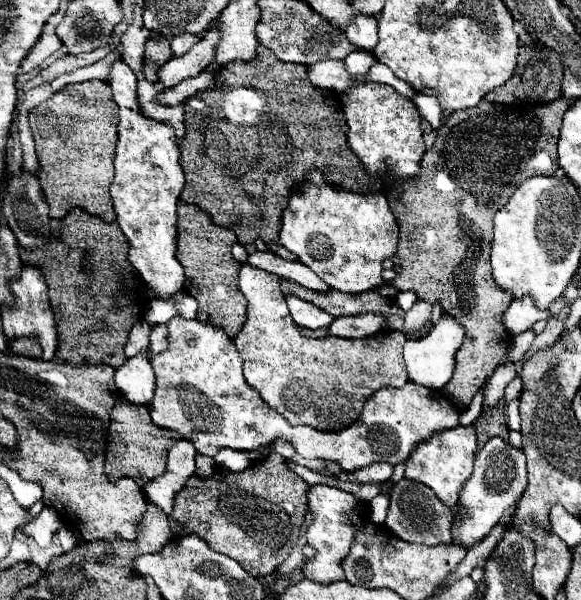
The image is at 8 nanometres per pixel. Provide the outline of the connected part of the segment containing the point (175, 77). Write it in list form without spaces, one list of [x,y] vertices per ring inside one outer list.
[[[217,27],[207,29],[201,41],[195,43],[185,55],[173,57],[161,67],[159,83],[165,89],[169,89],[187,77],[195,77],[197,73],[205,71],[207,65],[215,61],[215,51],[217,51],[219,41],[221,41],[221,31]]]

